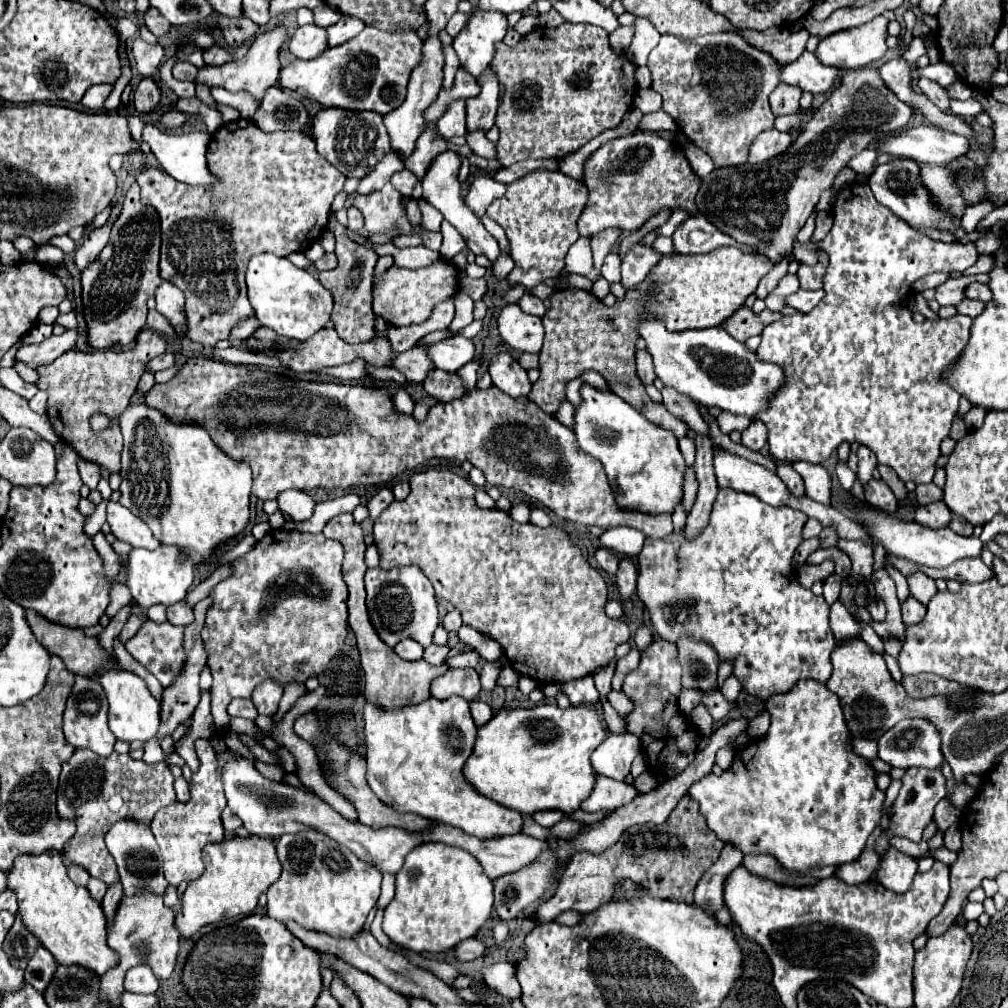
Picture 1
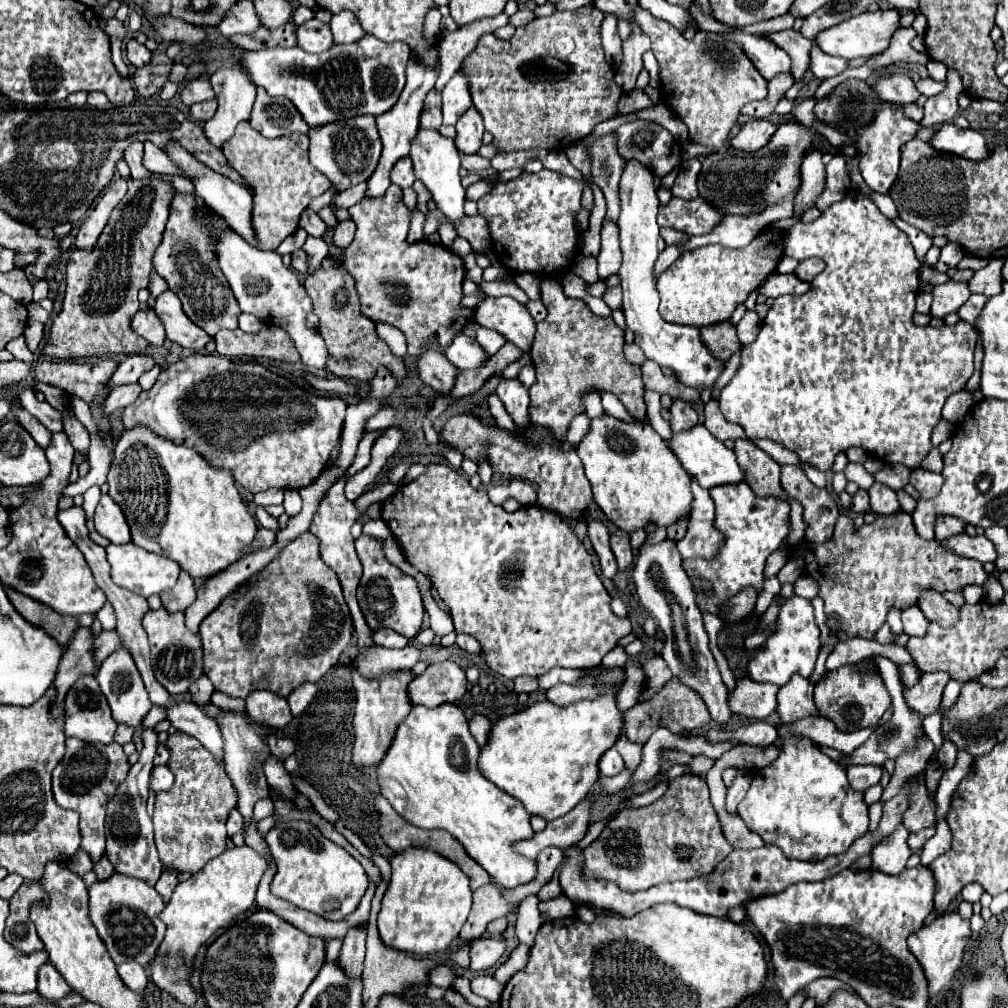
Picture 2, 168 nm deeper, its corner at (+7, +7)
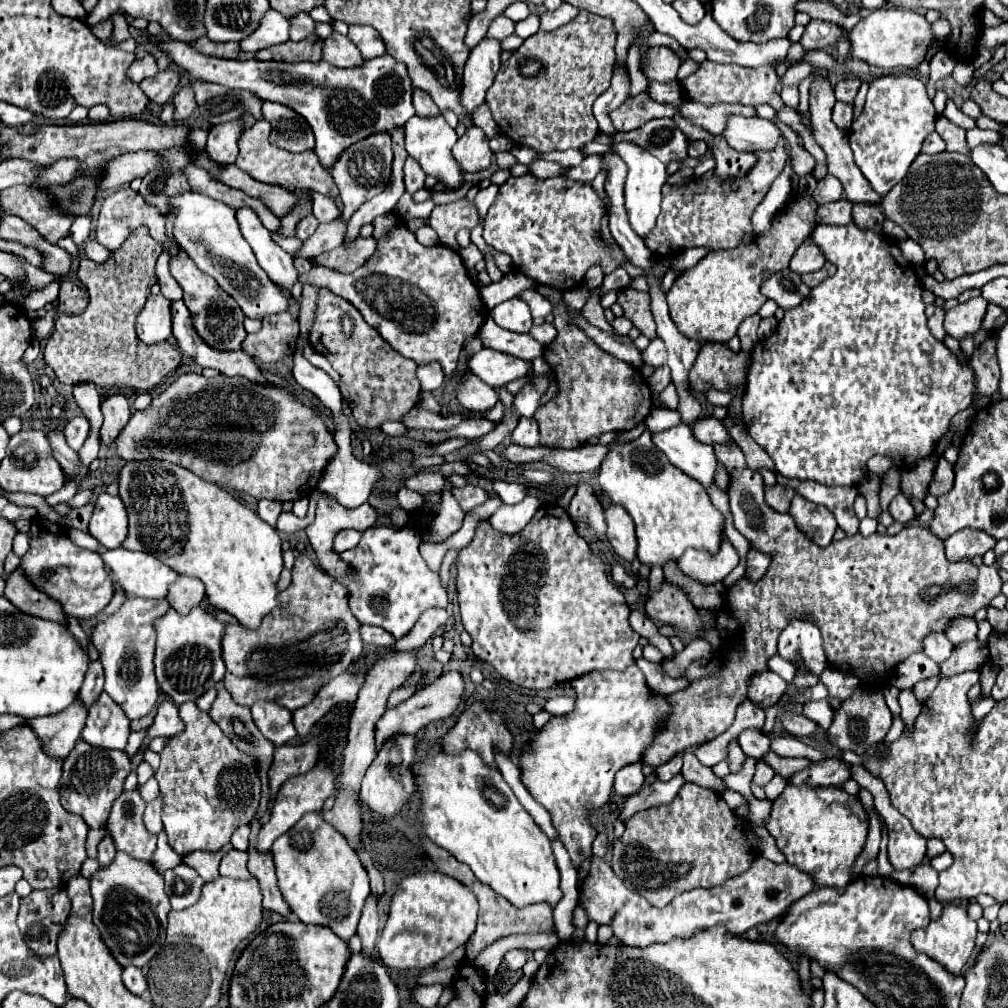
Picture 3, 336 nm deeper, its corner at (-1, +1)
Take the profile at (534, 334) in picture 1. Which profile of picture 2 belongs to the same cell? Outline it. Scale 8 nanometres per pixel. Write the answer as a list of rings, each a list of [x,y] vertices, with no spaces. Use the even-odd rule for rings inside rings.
[[[485,297],[475,309],[475,321],[499,331],[519,349],[529,351],[535,337],[535,321],[527,307],[513,297]]]

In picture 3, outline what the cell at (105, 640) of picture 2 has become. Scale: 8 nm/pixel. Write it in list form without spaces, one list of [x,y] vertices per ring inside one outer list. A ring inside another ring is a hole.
[[[91,661],[89,669],[85,673],[83,687],[79,691],[85,707],[89,707],[99,697],[101,691],[103,691],[103,665],[101,665],[101,661]]]

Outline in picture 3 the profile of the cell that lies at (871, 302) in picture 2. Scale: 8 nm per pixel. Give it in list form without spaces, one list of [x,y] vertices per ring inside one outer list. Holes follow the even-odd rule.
[[[853,221],[847,225],[817,225],[811,233],[811,241],[823,251],[825,259],[837,265],[837,275],[825,279],[821,285],[817,285],[809,297],[793,309],[785,311],[783,323],[779,321],[775,333],[769,339],[759,341],[751,351],[751,367],[747,373],[745,393],[743,393],[743,421],[749,431],[749,435],[769,453],[769,457],[775,463],[775,469],[785,477],[797,477],[797,479],[813,479],[821,485],[857,485],[863,475],[867,473],[867,459],[873,455],[885,455],[889,457],[897,469],[905,471],[915,465],[917,459],[923,459],[931,455],[937,441],[947,433],[949,421],[955,413],[967,409],[973,399],[975,389],[975,373],[971,369],[971,363],[961,363],[957,355],[947,349],[945,343],[935,339],[927,327],[925,321],[926,304],[923,303],[923,287],[915,273],[915,267],[909,267],[909,263],[903,259],[899,243],[885,237],[873,229],[861,229]]]

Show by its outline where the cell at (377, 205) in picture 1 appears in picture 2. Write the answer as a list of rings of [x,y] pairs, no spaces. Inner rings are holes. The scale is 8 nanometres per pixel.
[[[391,185],[383,197],[361,199],[357,205],[353,205],[353,209],[349,209],[349,213],[351,219],[357,223],[357,233],[353,243],[345,249],[345,257],[335,259],[335,263],[339,267],[345,267],[349,275],[353,275],[361,301],[361,313],[371,321],[381,321],[397,327],[407,339],[411,357],[421,355],[421,347],[425,347],[425,343],[429,343],[431,337],[437,339],[441,353],[445,353],[445,347],[449,347],[453,337],[459,335],[471,321],[471,309],[461,307],[463,299],[461,283],[465,279],[463,259],[442,244],[429,243],[425,240],[407,243],[409,209],[403,205],[401,187],[397,185]]]

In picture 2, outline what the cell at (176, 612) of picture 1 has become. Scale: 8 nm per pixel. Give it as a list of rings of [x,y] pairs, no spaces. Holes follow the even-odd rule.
[[[181,571],[179,581],[177,581],[177,585],[171,591],[163,591],[161,593],[163,607],[169,613],[185,611],[193,603],[193,599],[195,599],[195,585],[193,585],[193,579],[185,571]]]

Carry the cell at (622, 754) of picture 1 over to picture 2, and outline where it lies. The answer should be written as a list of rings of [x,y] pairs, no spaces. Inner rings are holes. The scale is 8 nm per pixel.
[[[615,747],[609,749],[609,751],[601,757],[601,761],[599,761],[599,771],[601,771],[603,777],[613,777],[613,775],[617,775],[617,773],[623,771],[623,757],[619,755],[619,751],[617,751]]]

